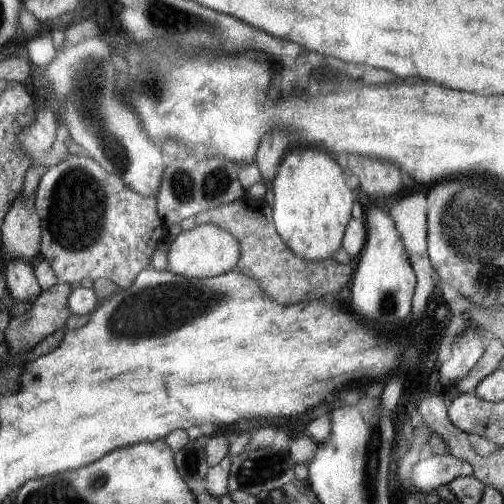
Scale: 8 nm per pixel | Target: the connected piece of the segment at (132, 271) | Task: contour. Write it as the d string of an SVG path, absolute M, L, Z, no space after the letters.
M71 154L64 162L45 170L36 189L34 206L42 228L39 259L48 262L56 278L69 285L87 278L108 278L119 290L129 289L138 274L151 266L156 244L172 235L158 214L156 195L138 194L120 176L106 172L103 166L86 154Z

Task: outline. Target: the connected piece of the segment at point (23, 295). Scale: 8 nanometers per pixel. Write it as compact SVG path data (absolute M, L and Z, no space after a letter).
M8 260L4 267L6 286L10 290L12 302L34 302L42 288L36 282L34 263L26 264L24 260Z

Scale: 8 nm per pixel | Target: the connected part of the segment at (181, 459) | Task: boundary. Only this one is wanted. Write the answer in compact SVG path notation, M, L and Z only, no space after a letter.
M188 441L178 452L173 453L174 462L180 478L186 482L192 494L207 491L206 476L209 466L206 462L204 448L200 443Z

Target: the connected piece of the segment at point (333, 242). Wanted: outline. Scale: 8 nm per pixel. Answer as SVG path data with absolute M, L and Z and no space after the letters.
M296 148L294 152L288 152L278 166L278 172L272 180L269 195L272 196L273 220L278 236L290 246L290 250L301 258L308 260L321 260L333 256L338 248L342 247L345 228L352 219L352 206L354 206L354 190L346 184L342 168L328 158L322 152Z

